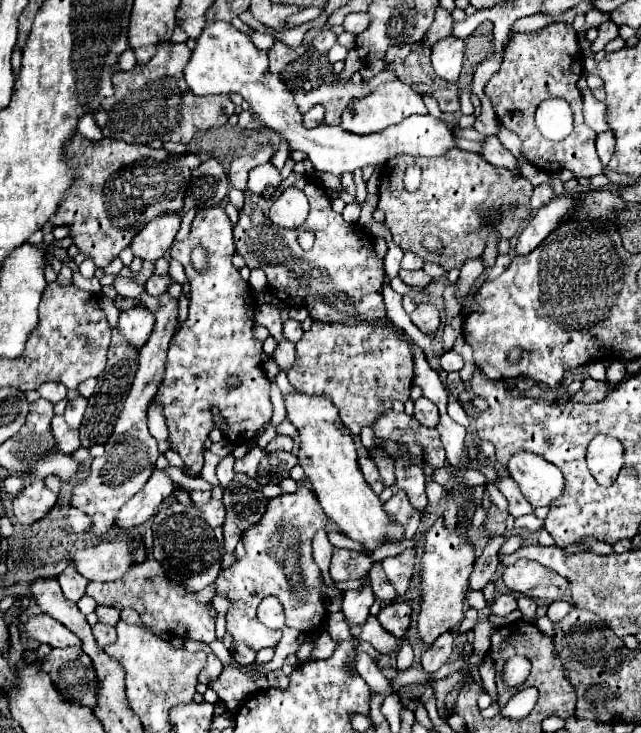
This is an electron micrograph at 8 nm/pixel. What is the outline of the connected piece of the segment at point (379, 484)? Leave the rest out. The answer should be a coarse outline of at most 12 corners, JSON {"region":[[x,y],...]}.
{"region":[[359,458],[359,468],[377,494],[385,486],[375,462]]}

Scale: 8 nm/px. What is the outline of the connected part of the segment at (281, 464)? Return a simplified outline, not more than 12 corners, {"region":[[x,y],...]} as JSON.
{"region":[[253,444],[235,472],[259,484],[289,476],[297,456],[267,452]]}

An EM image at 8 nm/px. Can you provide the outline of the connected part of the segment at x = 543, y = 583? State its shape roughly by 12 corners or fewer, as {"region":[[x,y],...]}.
{"region":[[531,560],[503,570],[503,582],[543,602],[559,600],[563,576]]}

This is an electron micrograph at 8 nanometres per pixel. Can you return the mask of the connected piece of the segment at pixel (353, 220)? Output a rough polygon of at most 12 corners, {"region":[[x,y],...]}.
{"region":[[346,204],[342,217],[356,224],[361,208],[358,204]]}

